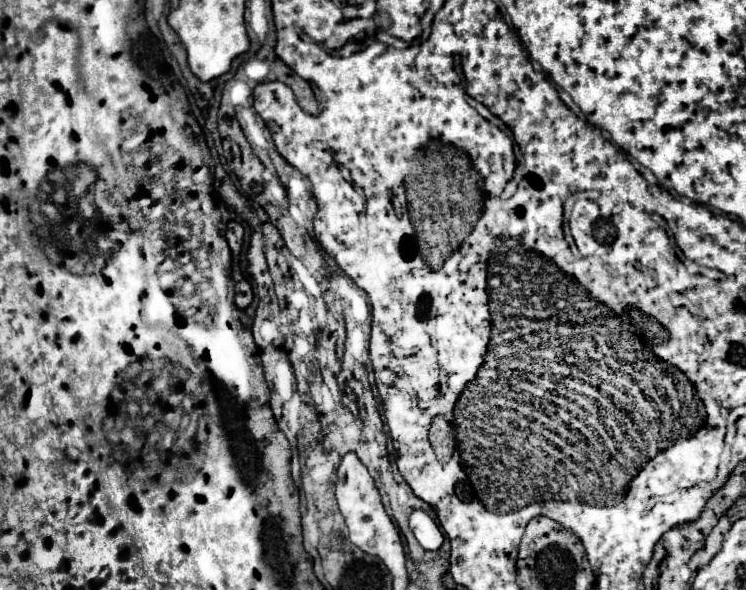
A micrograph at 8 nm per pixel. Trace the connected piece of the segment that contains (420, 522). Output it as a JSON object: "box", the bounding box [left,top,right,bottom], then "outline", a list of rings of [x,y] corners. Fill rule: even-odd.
{"box":[409,510,443,548],"outline":[[[415,510],[409,518],[409,526],[423,548],[441,548],[443,534],[429,514],[425,514],[423,510]]]}

